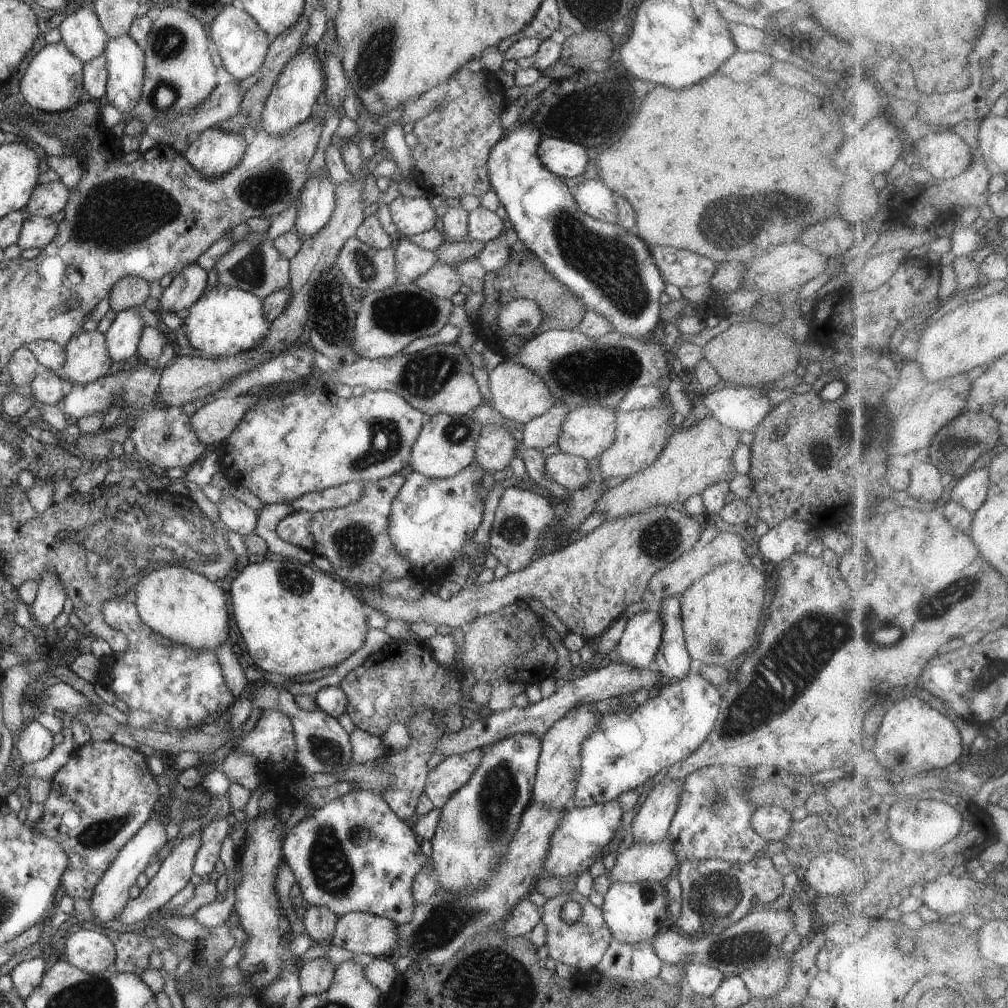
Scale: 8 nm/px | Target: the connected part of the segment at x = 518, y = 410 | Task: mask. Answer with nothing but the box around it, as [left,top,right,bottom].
[489,358,558,425]

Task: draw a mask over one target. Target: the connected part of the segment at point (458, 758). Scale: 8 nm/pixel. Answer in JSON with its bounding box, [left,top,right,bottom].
[423,748,483,809]

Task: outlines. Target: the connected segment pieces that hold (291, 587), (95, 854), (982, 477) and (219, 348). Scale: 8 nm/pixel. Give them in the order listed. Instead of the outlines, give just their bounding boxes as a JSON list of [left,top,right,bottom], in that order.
[[226,560,368,678],[36,739,164,900],[950,467,992,513],[182,282,271,357]]

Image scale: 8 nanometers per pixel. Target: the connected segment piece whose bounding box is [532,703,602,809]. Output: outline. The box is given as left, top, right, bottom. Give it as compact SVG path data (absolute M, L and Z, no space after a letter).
M595 703L581 704L562 715L541 736L541 751L537 760L532 802L539 802L548 808L564 809L571 804L577 780L581 773L581 746L599 725L602 714Z

